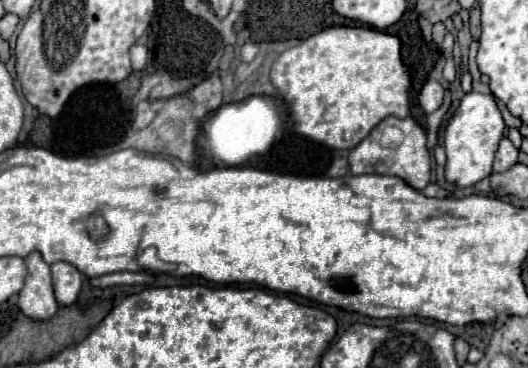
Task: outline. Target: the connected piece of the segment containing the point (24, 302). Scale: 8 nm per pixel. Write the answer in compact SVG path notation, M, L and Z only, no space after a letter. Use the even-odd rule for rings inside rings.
M39 252L29 254L25 262L29 268L29 274L27 274L23 290L19 292L17 306L27 318L35 322L47 322L59 310L59 304L55 300L53 286L51 286L49 264L43 262Z

